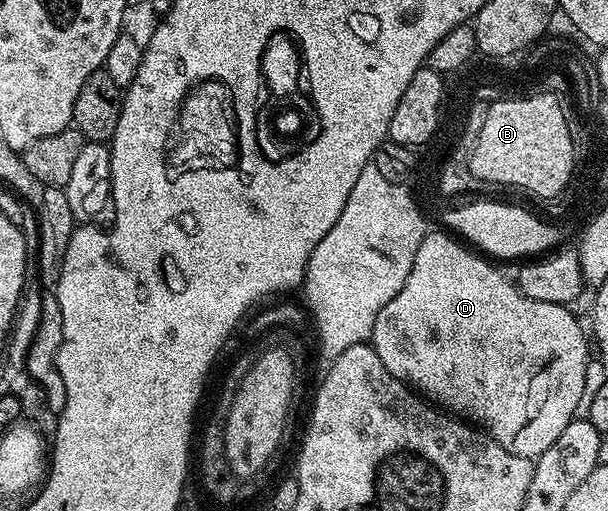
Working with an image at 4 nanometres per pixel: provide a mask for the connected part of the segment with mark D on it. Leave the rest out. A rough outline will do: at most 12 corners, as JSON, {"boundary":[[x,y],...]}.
{"boundary":[[424,233],[369,339],[446,413],[536,459],[576,421],[570,309]]}

